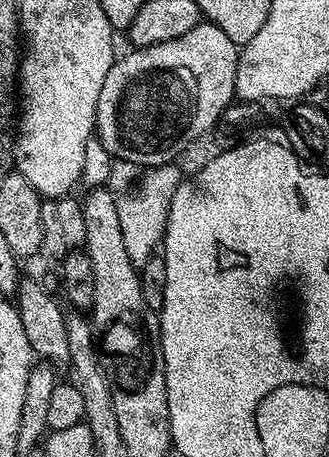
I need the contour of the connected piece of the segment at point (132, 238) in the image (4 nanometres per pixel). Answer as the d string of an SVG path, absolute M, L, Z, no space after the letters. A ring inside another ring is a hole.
M164 163L162 166L148 168L135 189L117 199L116 212L119 213L123 243L134 266L144 264L164 240L171 201L183 178L183 172L177 166L175 163Z

